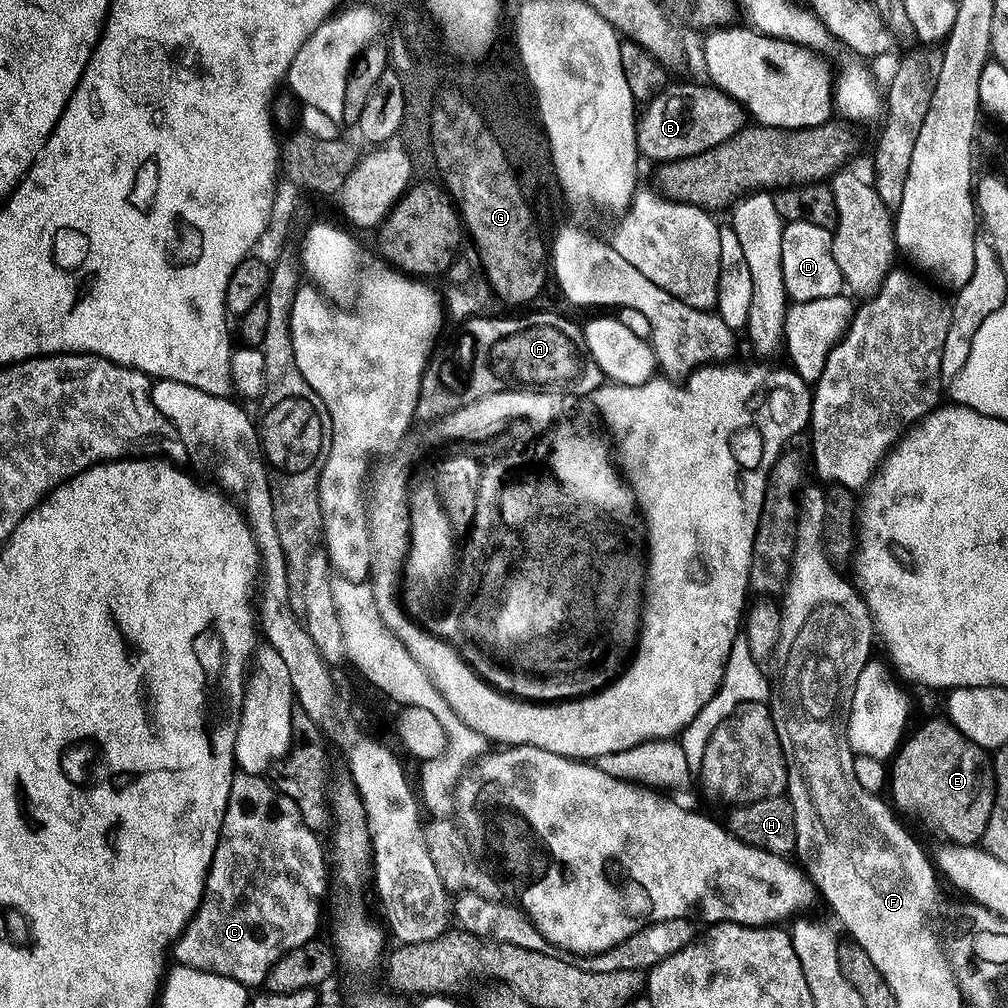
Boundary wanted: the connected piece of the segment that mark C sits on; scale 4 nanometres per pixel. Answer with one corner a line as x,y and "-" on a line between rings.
237,771
232,777
230,786
230,798
224,811
224,821
220,827
220,837
218,846
214,850
212,865
208,867
208,877
204,883
204,893
200,899
198,910
193,914
192,920
184,927
184,933
177,938
174,945
174,958
176,964
185,964
194,970
206,970
226,978
234,978
234,982
242,982
246,986
263,985
264,979
268,976
268,971
278,962
280,958
290,950
302,946
306,941
313,939
317,935
316,927
320,924
320,903
324,900
324,891
328,888
328,876
330,880
330,864
326,859
326,848
320,845
321,837
306,826
302,820
302,814
298,806
286,794
280,792
275,783
272,784
264,776
251,776
242,771

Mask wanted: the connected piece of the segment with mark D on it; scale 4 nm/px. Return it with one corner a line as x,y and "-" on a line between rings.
814,222
785,223
782,234
782,278
789,301
798,304
840,296
845,282
838,270
838,262
834,262
832,232
822,226
814,226

